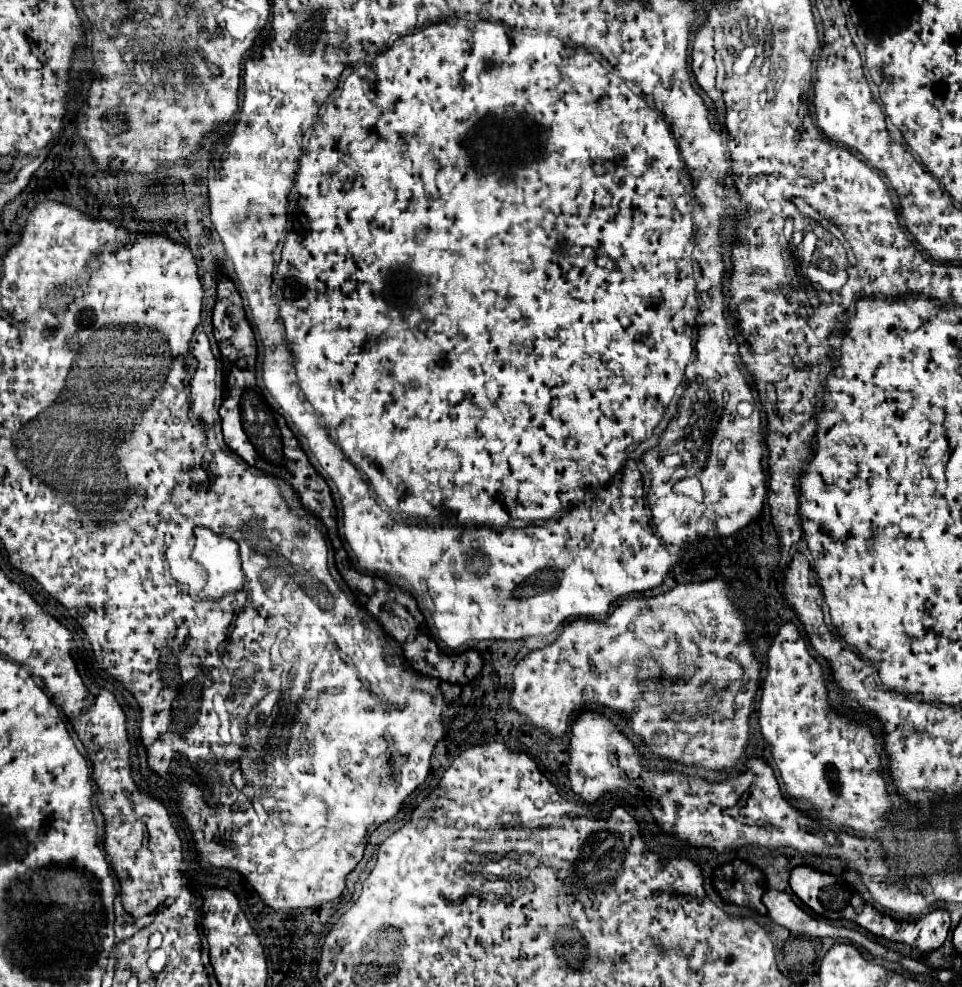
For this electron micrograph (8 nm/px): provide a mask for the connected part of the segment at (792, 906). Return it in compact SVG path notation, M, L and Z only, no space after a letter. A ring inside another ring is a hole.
M768 891L762 897L768 915L772 917L774 923L786 927L788 931L800 933L802 925L804 925L804 909L800 905L794 903L794 899L784 893L784 891Z

